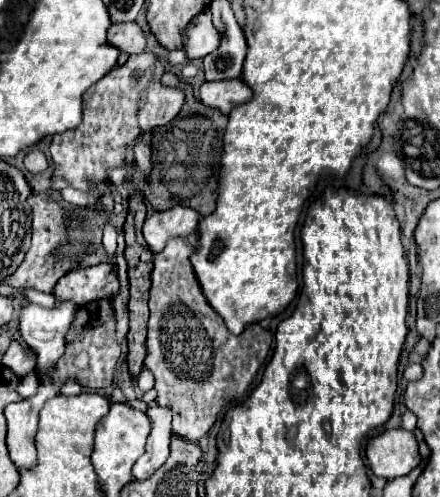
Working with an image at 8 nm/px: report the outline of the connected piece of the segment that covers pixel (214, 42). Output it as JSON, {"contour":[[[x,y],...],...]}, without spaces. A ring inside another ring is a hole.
{"contour":[[[204,9],[182,33],[182,49],[186,59],[202,59],[214,49],[218,49],[218,31],[212,25],[212,13],[210,9]]]}

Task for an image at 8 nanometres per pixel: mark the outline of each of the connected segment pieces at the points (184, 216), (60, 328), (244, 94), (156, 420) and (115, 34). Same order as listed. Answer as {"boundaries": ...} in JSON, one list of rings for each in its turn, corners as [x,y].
{"boundaries":[[[[176,205],[172,209],[158,211],[158,213],[152,213],[150,217],[146,217],[142,235],[144,235],[150,251],[158,253],[164,249],[164,245],[170,237],[188,237],[188,235],[196,233],[198,219],[200,219],[198,211]]],[[[34,303],[22,305],[18,331],[28,347],[38,353],[38,368],[50,374],[64,353],[64,337],[76,315],[74,303],[60,303],[54,309],[44,309]]],[[[242,79],[212,81],[200,87],[202,105],[210,109],[220,109],[224,115],[228,115],[232,107],[250,101],[250,97],[252,97],[252,89],[248,89],[248,85],[244,85]]],[[[156,407],[148,415],[152,421],[152,431],[148,435],[144,455],[132,467],[132,479],[144,481],[154,475],[154,471],[168,459],[170,455],[170,409]]],[[[136,23],[128,25],[110,25],[108,29],[108,45],[116,47],[120,53],[136,55],[146,47],[146,35]]]]}

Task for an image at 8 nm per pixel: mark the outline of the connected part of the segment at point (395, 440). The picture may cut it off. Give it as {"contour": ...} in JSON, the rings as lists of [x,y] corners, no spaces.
{"contour":[[[386,429],[366,443],[366,459],[374,475],[396,479],[420,463],[418,441],[406,429]]]}

